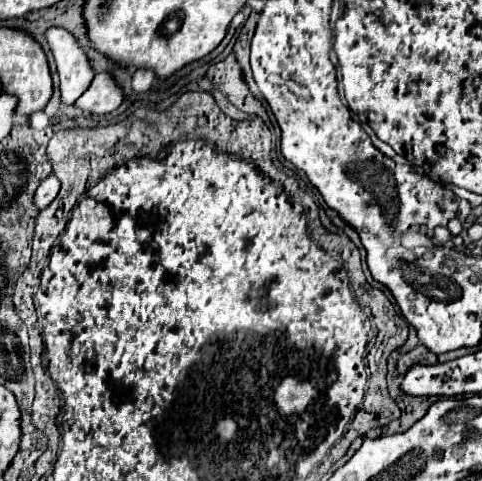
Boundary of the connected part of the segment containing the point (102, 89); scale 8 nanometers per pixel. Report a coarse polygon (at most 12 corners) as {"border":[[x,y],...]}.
{"border":[[97,75],[75,107],[93,115],[115,111],[123,103],[121,87]]}

